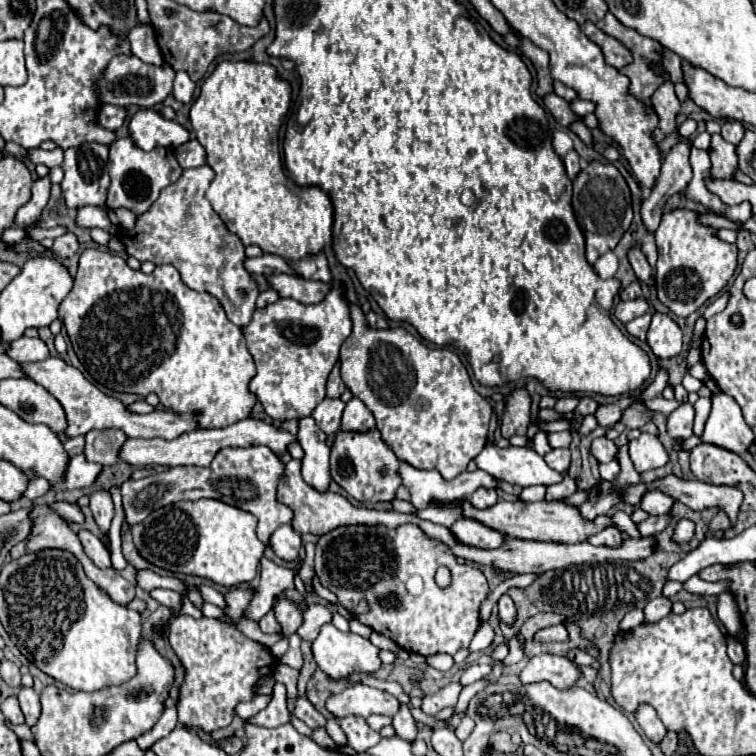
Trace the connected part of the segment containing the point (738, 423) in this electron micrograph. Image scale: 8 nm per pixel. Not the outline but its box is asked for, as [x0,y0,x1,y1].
[675,391,755,455]

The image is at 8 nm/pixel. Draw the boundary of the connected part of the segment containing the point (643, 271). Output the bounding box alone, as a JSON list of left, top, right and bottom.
[627,247,653,285]

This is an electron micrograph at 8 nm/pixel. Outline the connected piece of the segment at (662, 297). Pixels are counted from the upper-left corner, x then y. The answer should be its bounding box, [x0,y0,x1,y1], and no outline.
[655,209,737,317]

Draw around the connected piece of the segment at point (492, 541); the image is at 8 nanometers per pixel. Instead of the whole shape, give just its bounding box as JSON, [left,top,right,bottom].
[451,519,505,549]

